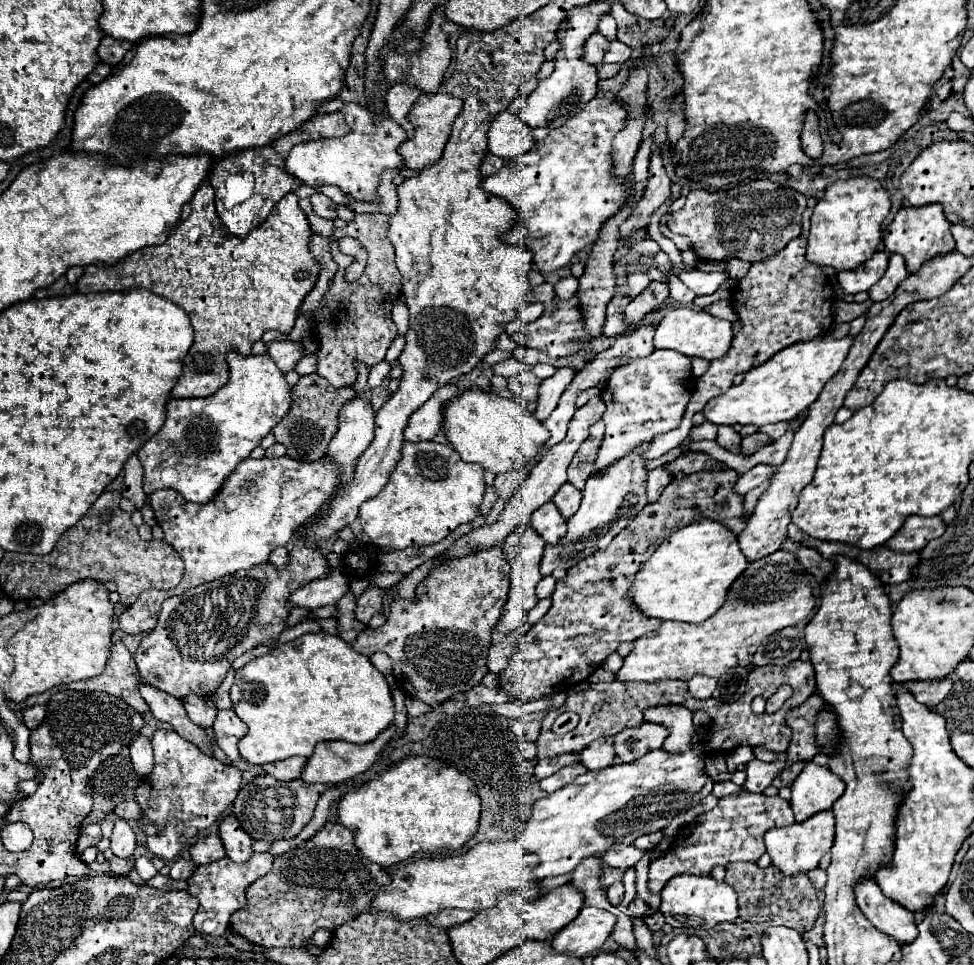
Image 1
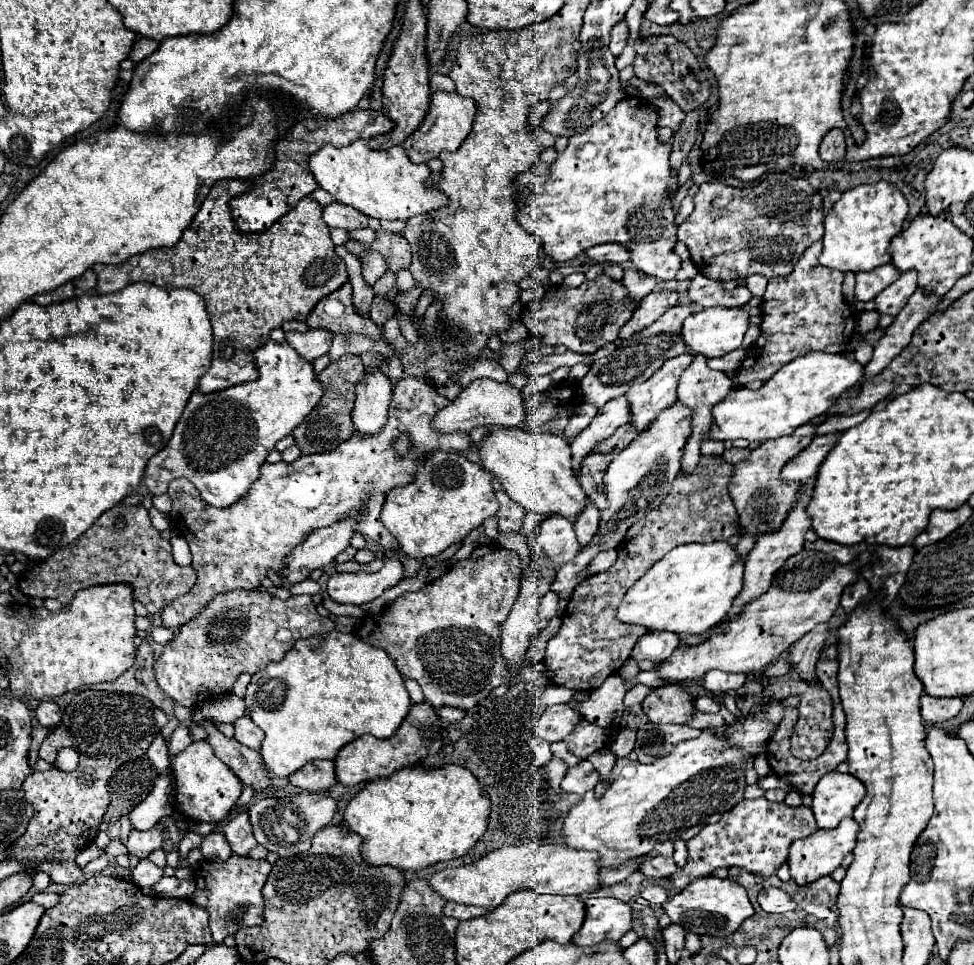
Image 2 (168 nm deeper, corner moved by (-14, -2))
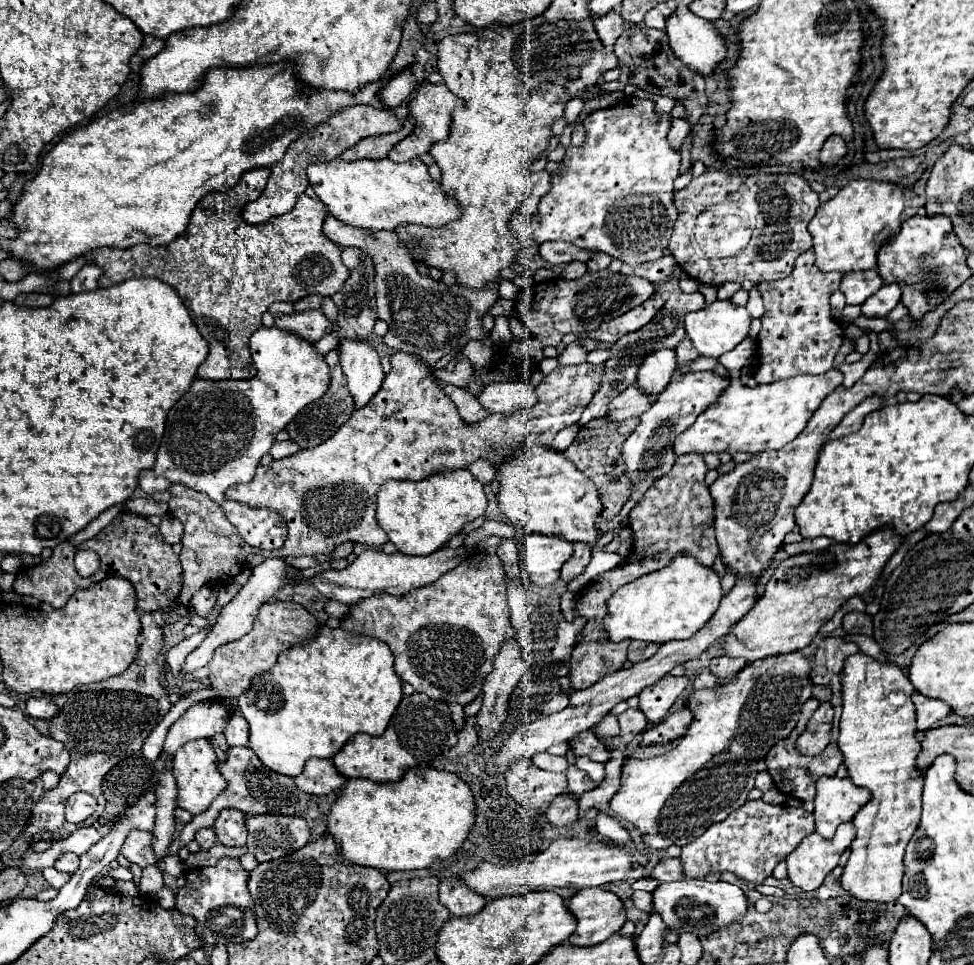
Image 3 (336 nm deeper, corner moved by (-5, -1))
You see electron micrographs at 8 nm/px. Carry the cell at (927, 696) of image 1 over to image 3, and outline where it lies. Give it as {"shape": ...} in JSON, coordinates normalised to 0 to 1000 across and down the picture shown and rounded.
{"shape":[[[938,718],[936,726],[940,731],[940,755],[943,758],[959,753],[961,747],[969,745],[977,737],[975,731],[967,728],[965,724],[955,724],[955,722],[949,722],[945,718]]]}

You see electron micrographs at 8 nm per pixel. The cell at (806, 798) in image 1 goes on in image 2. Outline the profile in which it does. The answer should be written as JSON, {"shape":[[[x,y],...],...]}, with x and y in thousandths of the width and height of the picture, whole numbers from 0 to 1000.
{"shape":[[[851,800],[835,821],[835,844],[841,858],[855,858],[876,844],[878,835],[888,827],[888,815],[874,802]]]}

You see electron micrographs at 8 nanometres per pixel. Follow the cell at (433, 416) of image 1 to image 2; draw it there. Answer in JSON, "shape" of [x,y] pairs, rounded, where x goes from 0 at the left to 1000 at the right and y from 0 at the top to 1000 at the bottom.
{"shape":[[[490,392],[486,394],[459,423],[455,423],[447,435],[445,435],[445,444],[449,448],[467,448],[467,446],[475,446],[482,448],[490,441],[533,441],[537,437],[537,412],[535,406],[531,402],[527,402],[525,398],[514,398],[502,392]]]}

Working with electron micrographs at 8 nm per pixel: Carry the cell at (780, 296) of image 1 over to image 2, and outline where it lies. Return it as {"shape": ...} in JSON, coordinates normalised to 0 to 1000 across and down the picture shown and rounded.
{"shape":[[[837,251],[826,259],[810,286],[790,290],[781,317],[781,348],[771,361],[769,369],[763,373],[755,390],[755,398],[763,400],[771,394],[787,396],[802,379],[820,369],[826,369],[829,365],[863,367],[868,363],[874,346],[878,344],[880,332],[863,305],[866,282],[845,278],[839,269],[841,263],[843,251]]]}

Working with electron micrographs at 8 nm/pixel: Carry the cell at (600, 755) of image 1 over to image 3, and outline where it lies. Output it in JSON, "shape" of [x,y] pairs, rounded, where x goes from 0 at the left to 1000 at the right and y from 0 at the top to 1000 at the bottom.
{"shape":[[[645,735],[641,737],[639,741],[634,741],[634,747],[637,747],[637,762],[634,762],[634,768],[639,772],[647,770],[655,760],[659,760],[665,751],[661,739],[657,735]]]}

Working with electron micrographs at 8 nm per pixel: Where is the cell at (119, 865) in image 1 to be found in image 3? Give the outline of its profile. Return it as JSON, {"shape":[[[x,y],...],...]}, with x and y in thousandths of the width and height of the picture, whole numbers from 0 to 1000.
{"shape":[[[152,896],[146,901],[146,911],[144,911],[144,925],[146,927],[156,927],[164,923],[168,917],[166,903],[160,896]]]}

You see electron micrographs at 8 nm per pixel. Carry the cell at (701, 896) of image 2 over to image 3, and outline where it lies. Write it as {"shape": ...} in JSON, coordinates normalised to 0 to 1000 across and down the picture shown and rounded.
{"shape":[[[700,911],[690,915],[680,915],[671,925],[671,944],[678,946],[680,954],[696,967],[713,967],[717,971],[729,969],[745,959],[758,956],[768,946],[768,930],[764,923],[752,915],[743,913],[721,913],[721,911]]]}

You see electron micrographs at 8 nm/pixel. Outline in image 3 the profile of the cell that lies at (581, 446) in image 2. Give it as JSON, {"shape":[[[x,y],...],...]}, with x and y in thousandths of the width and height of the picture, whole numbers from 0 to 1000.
{"shape":[[[647,399],[643,405],[639,405],[634,411],[628,413],[628,428],[622,428],[620,434],[626,438],[637,438],[647,432],[659,430],[663,424],[667,424],[669,418],[671,413],[653,403],[653,399]]]}

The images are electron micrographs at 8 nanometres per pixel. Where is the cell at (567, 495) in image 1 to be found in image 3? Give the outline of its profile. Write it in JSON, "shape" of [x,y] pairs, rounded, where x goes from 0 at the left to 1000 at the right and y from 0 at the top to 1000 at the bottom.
{"shape":[[[589,563],[589,573],[587,577],[579,583],[577,592],[575,592],[575,598],[583,604],[587,602],[591,596],[595,596],[602,585],[606,583],[606,573],[608,573],[608,567],[604,563]]]}

